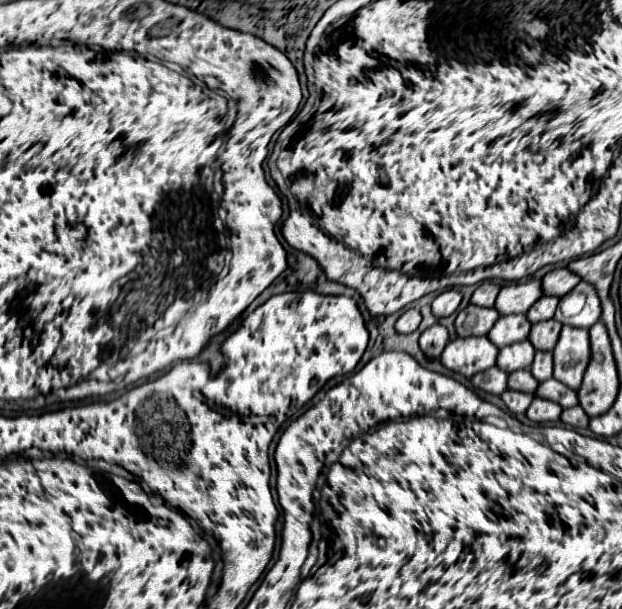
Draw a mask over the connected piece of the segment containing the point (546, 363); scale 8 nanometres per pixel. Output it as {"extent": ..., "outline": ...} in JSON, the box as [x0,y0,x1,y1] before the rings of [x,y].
{"extent":[530,352,554,382],"outline":[[[536,352],[536,358],[532,362],[530,372],[534,374],[536,380],[544,382],[544,380],[552,378],[552,370],[554,370],[552,366],[554,366],[552,364],[552,352]]]}

